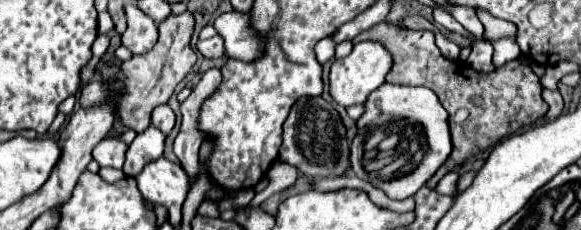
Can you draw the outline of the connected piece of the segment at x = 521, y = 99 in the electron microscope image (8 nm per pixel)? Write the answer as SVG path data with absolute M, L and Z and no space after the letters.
M381 22L367 32L361 32L353 44L361 40L377 40L389 48L393 54L393 70L387 74L389 84L407 84L407 86L425 86L439 96L441 106L449 112L449 126L453 138L453 152L449 160L437 170L437 174L427 182L427 188L435 190L439 180L461 166L469 156L483 152L503 138L515 134L523 126L535 124L539 118L547 114L547 104L541 98L541 82L539 76L531 70L529 64L521 64L519 60L507 62L499 70L491 74L481 74L469 68L467 62L447 60L433 38L433 32L427 30L405 30L395 24Z

